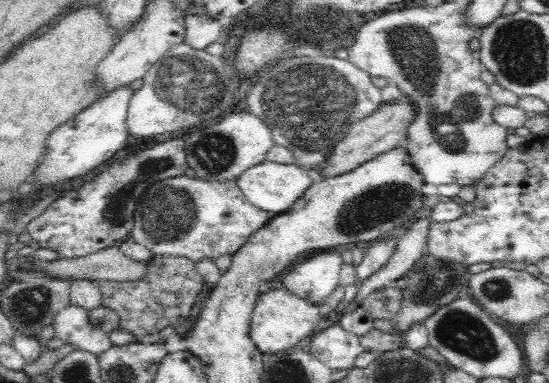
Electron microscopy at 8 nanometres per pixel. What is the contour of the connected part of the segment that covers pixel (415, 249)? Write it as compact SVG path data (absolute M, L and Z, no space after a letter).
M415 218L410 229L397 241L393 257L383 269L374 273L359 286L356 300L362 302L370 293L383 289L387 284L407 276L424 260L423 248L427 245L431 218Z

